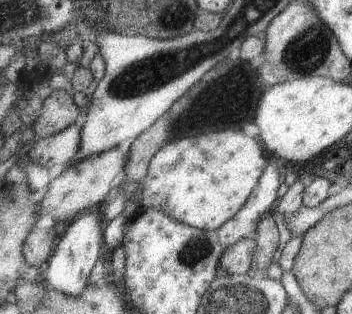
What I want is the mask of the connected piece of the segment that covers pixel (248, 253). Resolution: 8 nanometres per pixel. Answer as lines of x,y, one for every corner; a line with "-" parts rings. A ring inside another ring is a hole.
255,236
245,237
234,243
223,254
220,265
221,272
225,274
245,274
252,269
257,256
258,243

